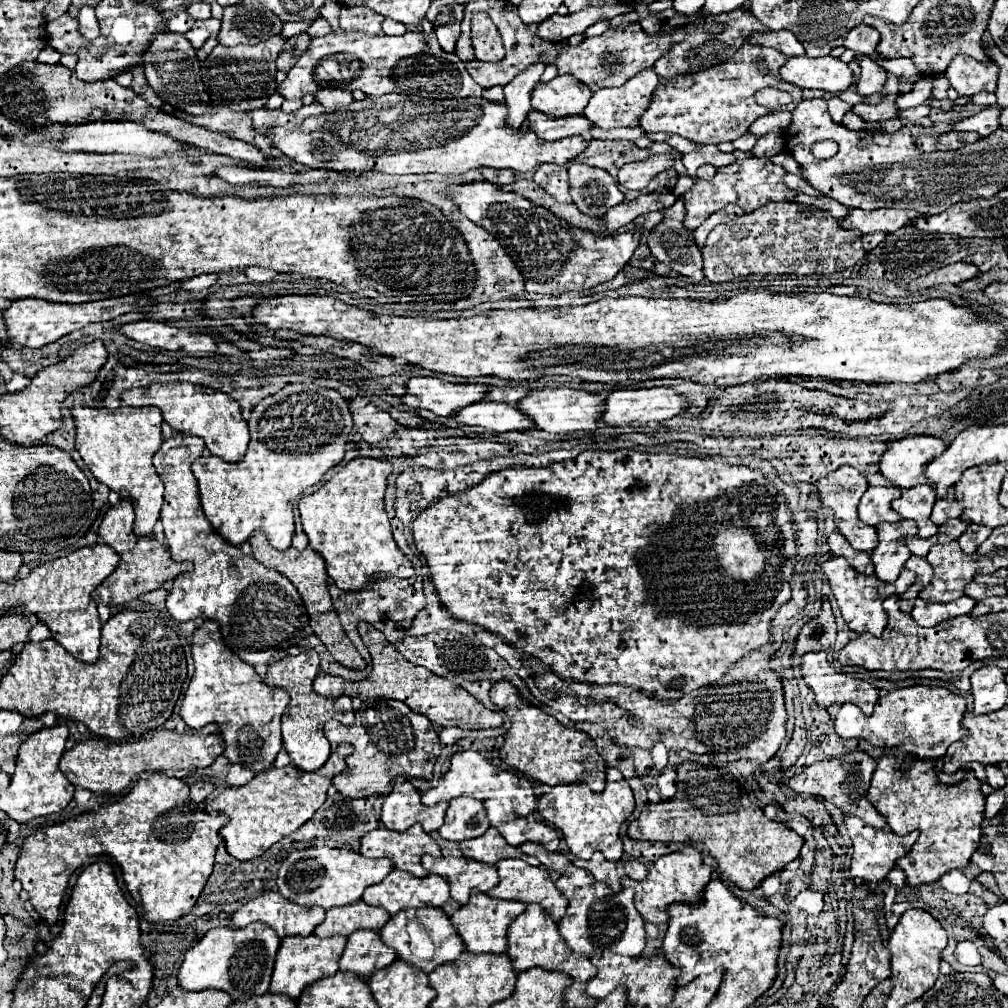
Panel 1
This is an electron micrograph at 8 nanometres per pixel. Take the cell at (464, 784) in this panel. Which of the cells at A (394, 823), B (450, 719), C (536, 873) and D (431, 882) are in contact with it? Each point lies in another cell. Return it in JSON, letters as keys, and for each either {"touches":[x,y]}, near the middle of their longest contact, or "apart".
{"A":{"touches":[430,805]},"B":"apart","C":"apart","D":"apart"}

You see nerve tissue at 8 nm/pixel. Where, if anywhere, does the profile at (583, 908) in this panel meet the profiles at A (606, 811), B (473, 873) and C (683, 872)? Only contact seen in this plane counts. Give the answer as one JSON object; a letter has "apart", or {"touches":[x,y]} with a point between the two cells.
{"A":"apart","B":"apart","C":{"touches":[633,902]}}

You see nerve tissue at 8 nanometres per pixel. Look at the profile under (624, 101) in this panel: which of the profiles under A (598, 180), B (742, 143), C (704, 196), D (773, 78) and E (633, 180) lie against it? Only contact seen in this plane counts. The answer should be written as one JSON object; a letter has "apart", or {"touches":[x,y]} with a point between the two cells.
{"A":"apart","B":"apart","C":"apart","D":{"touches":[648,104]},"E":"apart"}

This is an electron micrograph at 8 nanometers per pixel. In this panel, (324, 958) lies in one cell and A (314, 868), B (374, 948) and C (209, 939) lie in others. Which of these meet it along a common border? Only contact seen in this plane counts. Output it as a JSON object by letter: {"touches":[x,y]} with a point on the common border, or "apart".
{"A":"apart","B":{"touches":[341,953]},"C":{"touches":[273,965]}}

